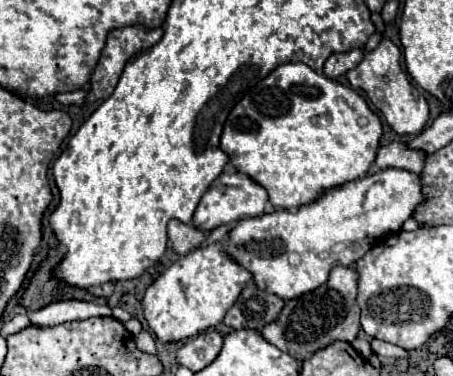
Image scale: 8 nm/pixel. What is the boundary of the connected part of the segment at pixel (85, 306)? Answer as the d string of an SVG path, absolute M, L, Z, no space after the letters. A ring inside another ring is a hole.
M58 301L50 303L30 315L32 325L54 327L66 321L84 321L90 317L108 317L112 309L108 305L96 305L88 301Z

